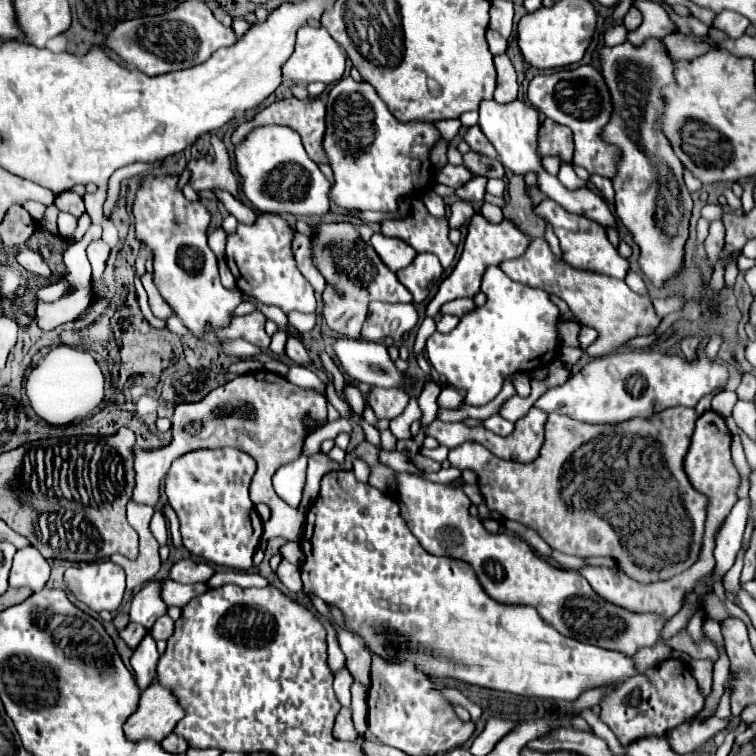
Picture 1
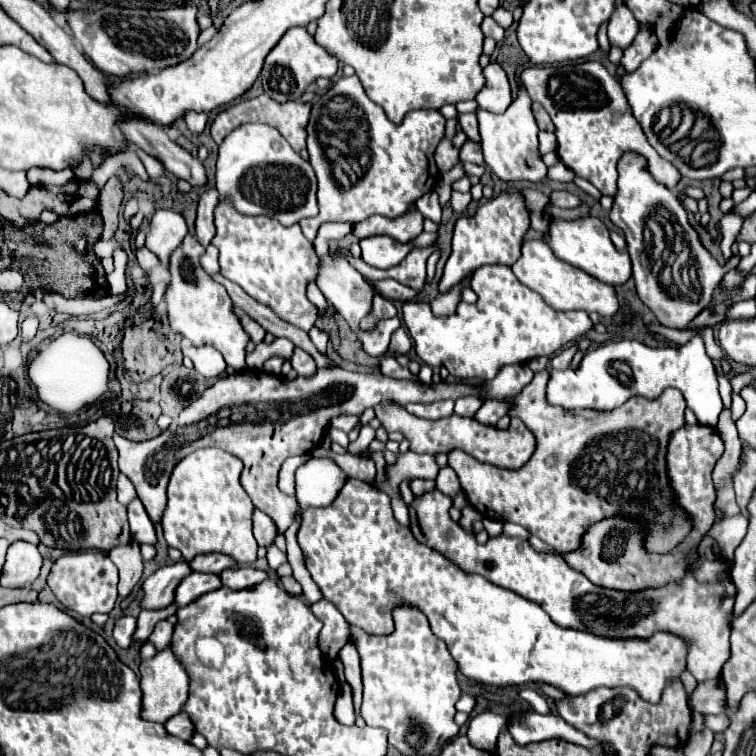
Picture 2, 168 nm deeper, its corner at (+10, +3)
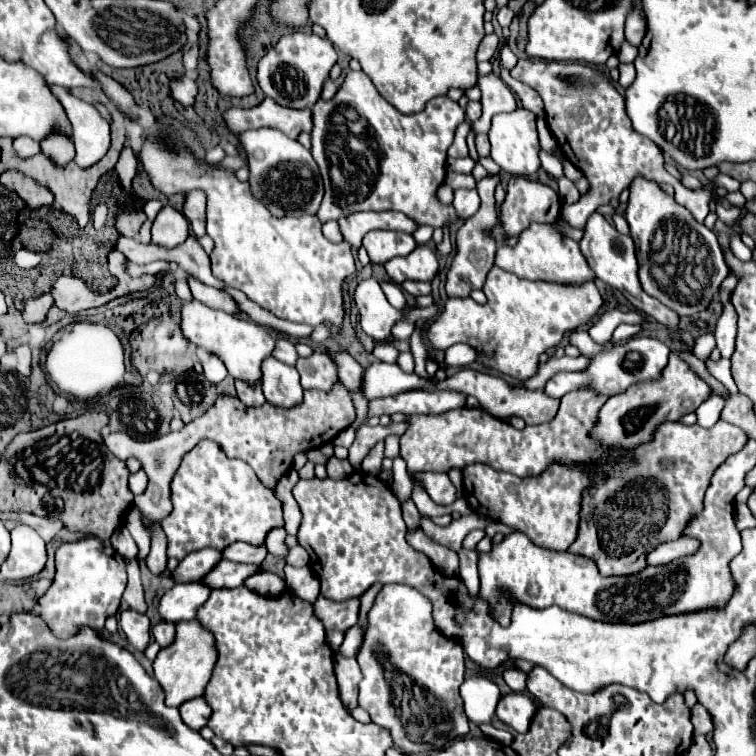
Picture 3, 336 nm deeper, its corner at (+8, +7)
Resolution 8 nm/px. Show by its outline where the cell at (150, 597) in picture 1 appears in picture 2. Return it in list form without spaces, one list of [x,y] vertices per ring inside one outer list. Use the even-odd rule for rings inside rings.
[[[185,560],[159,568],[153,576],[149,576],[143,582],[145,598],[143,598],[141,606],[145,610],[169,606],[173,602],[173,590],[177,590],[177,586],[181,584],[181,578],[187,578],[191,572],[193,570],[189,568],[189,564]]]

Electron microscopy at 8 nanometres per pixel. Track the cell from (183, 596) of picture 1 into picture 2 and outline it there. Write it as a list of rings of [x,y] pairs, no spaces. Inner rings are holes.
[[[193,572],[189,578],[185,578],[177,590],[175,590],[175,602],[179,606],[187,606],[189,602],[197,600],[199,596],[213,592],[221,588],[221,578],[219,574],[205,574],[205,572]]]

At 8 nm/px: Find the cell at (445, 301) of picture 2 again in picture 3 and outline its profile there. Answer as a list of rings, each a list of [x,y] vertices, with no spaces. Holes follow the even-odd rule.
[[[487,176],[477,182],[481,206],[471,218],[467,218],[463,222],[463,226],[457,232],[457,252],[455,252],[455,258],[447,272],[447,282],[445,282],[445,290],[447,290],[449,298],[469,298],[469,294],[473,290],[479,290],[483,286],[489,270],[493,268],[493,258],[495,258],[497,246],[495,246],[495,242],[491,242],[491,238],[487,238],[487,234],[483,234],[483,230],[491,230],[491,226],[495,226],[495,222],[497,222],[497,210],[495,210],[495,198],[493,198],[497,184],[499,184],[499,176]]]

